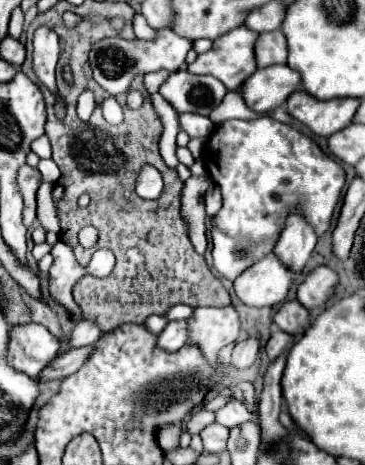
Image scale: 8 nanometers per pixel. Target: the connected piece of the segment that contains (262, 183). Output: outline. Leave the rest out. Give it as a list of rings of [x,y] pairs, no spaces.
[[[270,117],[256,121],[230,119],[212,133],[208,147],[218,147],[216,159],[208,159],[206,167],[222,189],[224,199],[220,213],[212,217],[212,255],[220,275],[234,281],[272,251],[290,207],[296,207],[300,201],[318,237],[320,231],[324,235],[330,229],[334,209],[346,185],[346,171],[310,137]]]

